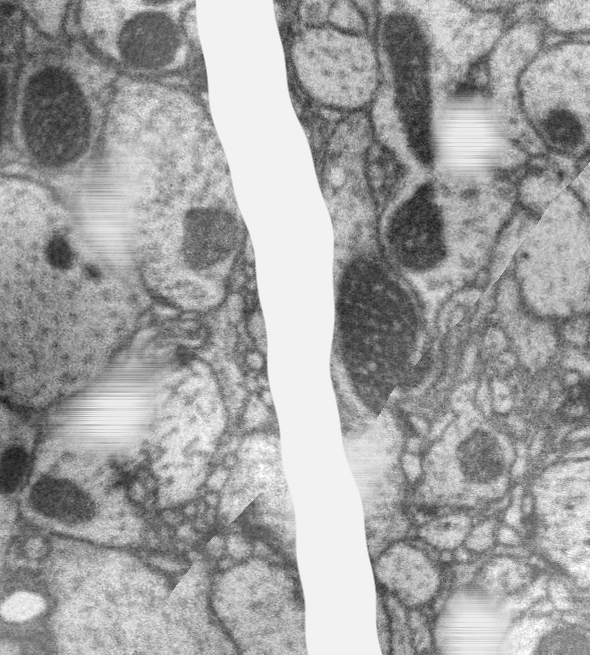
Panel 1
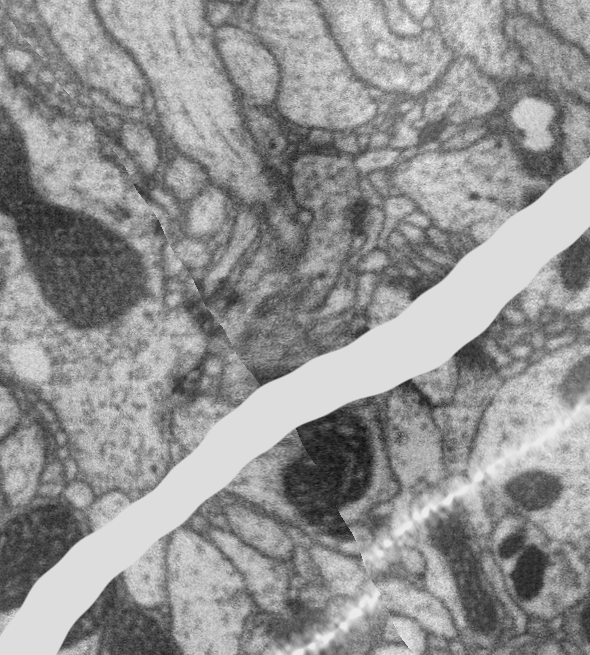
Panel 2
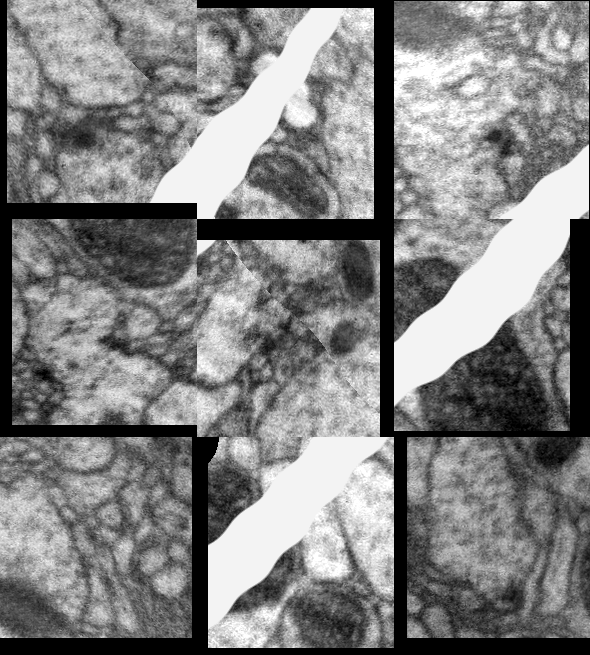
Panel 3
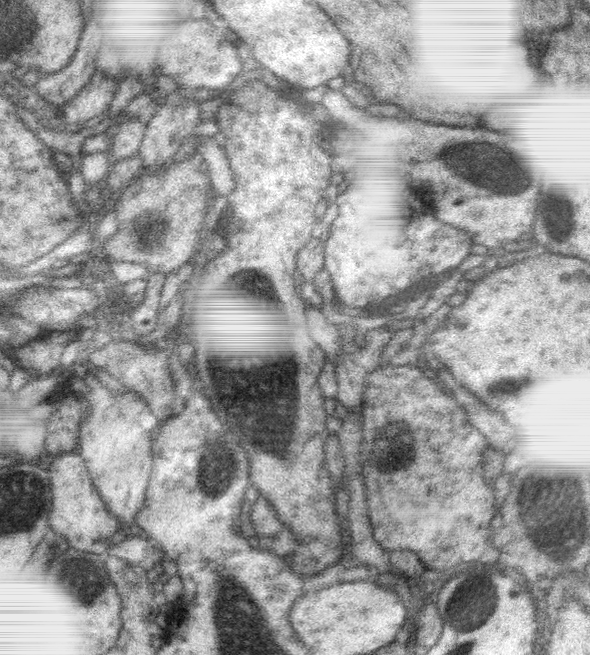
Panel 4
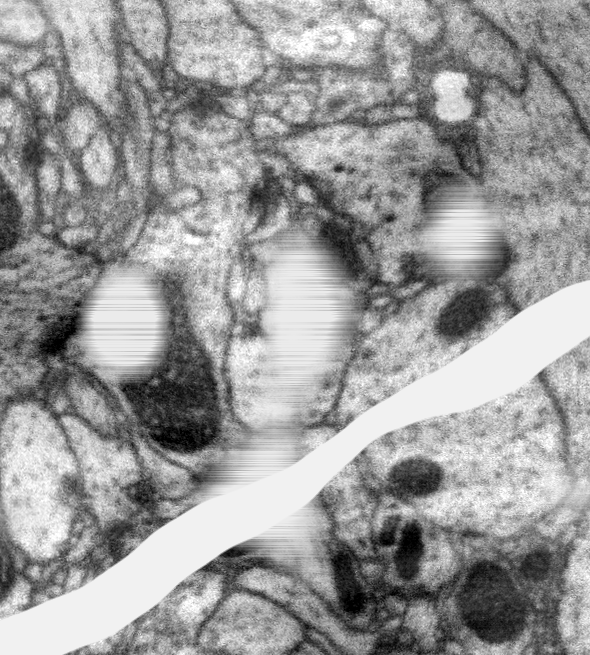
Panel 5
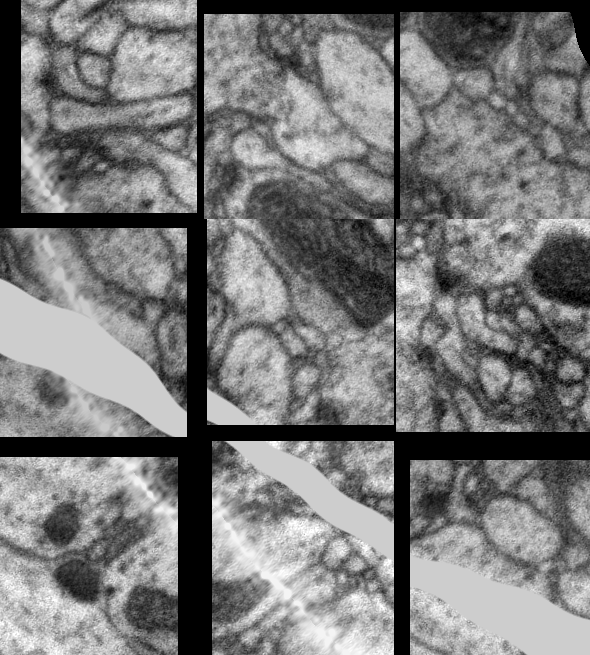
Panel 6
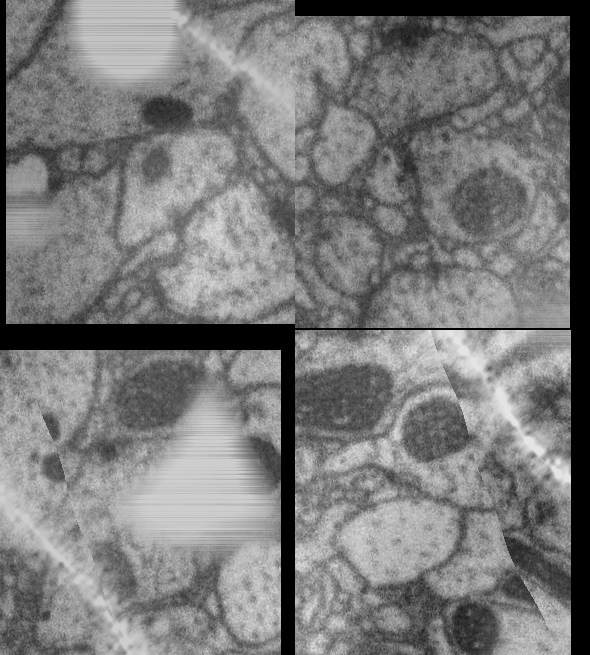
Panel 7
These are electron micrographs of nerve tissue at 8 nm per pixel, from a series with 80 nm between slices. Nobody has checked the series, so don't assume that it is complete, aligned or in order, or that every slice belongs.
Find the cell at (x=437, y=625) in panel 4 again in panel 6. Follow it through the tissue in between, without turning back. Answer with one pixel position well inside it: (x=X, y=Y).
(x=69, y=116)

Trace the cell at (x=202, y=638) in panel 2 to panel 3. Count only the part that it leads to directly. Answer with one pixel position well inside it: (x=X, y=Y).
(x=380, y=525)

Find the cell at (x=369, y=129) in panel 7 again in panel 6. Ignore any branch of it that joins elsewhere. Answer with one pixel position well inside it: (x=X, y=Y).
(x=517, y=527)

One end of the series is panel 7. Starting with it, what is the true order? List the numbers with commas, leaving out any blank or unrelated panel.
7, 1, 4, 3, 6, 5, 2

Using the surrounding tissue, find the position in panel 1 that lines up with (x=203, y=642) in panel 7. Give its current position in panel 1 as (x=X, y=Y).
(x=360, y=135)

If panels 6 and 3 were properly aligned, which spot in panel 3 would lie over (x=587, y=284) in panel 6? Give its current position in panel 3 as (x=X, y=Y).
(x=29, y=596)

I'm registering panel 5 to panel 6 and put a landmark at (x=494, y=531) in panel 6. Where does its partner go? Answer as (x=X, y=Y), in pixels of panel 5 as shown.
(x=162, y=40)

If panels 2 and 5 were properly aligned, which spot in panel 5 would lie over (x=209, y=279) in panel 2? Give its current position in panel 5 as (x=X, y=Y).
(x=107, y=250)

